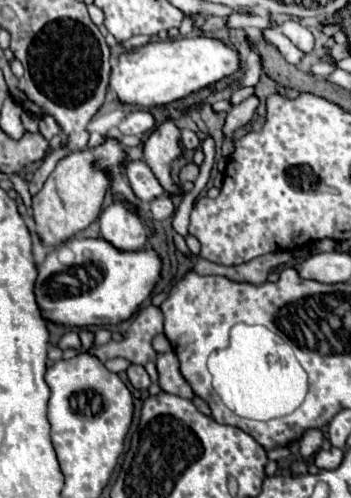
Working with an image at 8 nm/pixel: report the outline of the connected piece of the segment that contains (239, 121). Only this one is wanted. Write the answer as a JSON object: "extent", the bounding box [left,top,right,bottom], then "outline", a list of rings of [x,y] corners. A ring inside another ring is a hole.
{"extent":[222,95,260,157],"outline":[[[252,95],[252,97],[248,97],[246,101],[242,101],[242,103],[238,103],[238,105],[234,105],[234,107],[230,109],[230,113],[228,113],[228,117],[226,117],[226,125],[224,125],[226,140],[222,146],[222,157],[230,157],[230,155],[232,155],[232,151],[234,151],[234,131],[236,131],[238,127],[246,125],[246,123],[252,119],[252,115],[254,115],[256,109],[258,109],[258,103],[260,103],[260,99],[258,99],[256,95]]]}

